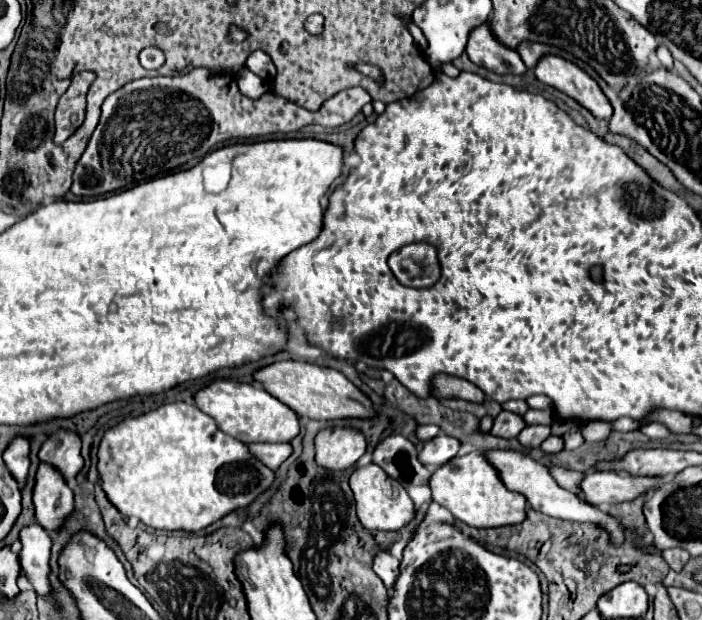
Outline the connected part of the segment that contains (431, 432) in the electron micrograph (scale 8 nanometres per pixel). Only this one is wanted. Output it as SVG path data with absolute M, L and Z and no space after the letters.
M420 425L420 427L416 427L416 437L420 441L430 441L438 433L440 433L440 427L436 427L436 425Z

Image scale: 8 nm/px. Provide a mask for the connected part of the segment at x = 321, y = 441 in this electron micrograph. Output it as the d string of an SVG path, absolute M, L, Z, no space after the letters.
M326 427L316 439L316 463L326 469L348 469L366 451L366 441L360 429Z

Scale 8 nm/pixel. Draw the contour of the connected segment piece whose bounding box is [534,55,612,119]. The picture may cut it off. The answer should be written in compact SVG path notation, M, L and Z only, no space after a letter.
M544 55L536 63L534 73L542 83L576 99L580 105L592 111L594 117L600 119L612 117L612 105L608 97L602 93L600 85L572 61L566 61L556 55Z

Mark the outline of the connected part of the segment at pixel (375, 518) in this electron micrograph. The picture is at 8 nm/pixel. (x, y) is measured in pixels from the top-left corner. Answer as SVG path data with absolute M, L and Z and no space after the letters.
M374 463L354 469L354 473L350 475L350 489L354 491L356 499L356 515L360 523L370 531L396 531L414 519L414 503L404 487Z

